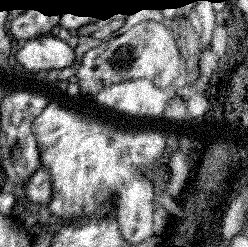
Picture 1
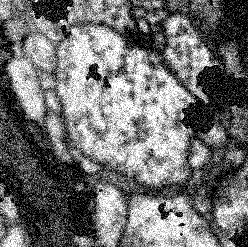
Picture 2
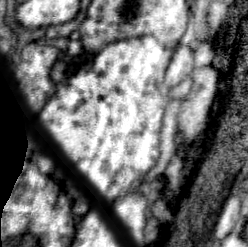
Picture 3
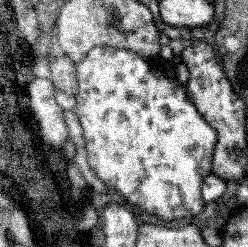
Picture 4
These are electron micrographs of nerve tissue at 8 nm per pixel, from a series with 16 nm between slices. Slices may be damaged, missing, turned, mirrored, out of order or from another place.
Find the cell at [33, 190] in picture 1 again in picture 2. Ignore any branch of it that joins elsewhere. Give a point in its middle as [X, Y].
[200, 154]

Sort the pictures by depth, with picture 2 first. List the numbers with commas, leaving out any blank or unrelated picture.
2, 4, 3, 1

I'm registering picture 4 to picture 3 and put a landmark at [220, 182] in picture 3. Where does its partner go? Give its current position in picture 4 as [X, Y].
[31, 196]

